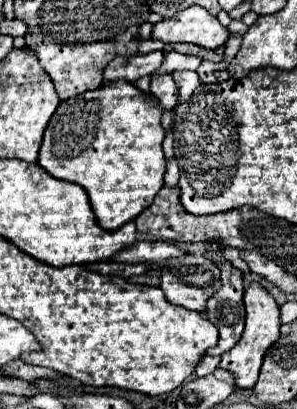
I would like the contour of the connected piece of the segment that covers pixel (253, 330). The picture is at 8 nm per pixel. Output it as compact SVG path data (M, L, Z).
M258 281L250 283L250 287L246 287L244 291L244 307L246 307L246 327L244 333L240 337L240 341L222 355L220 367L228 369L234 373L236 377L236 387L240 389L252 389L254 381L258 379L260 373L260 365L262 365L262 357L266 353L266 349L280 337L280 307L274 301L274 297L270 295L268 289L264 289Z

